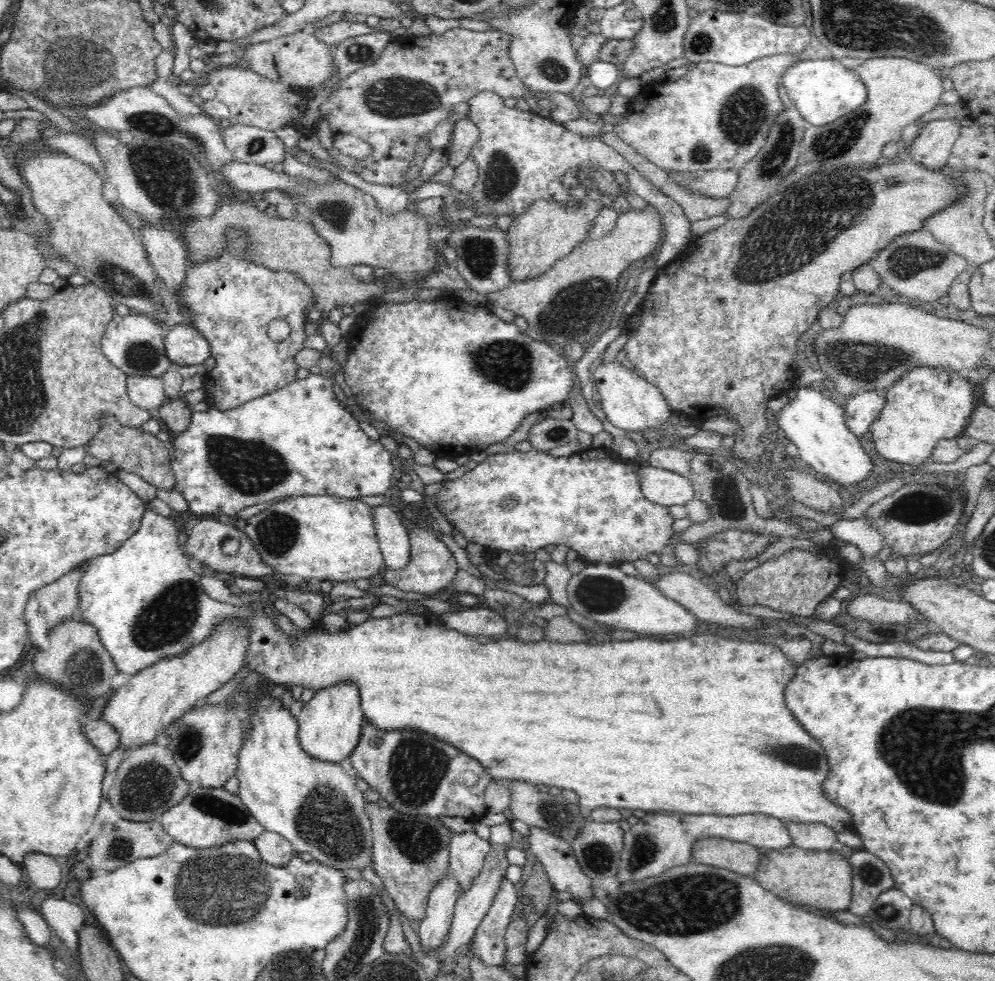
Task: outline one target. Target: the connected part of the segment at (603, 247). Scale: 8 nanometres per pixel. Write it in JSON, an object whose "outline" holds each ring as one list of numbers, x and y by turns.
{"outline":[[648,205,641,211,630,209,618,216,606,236,596,240,587,238,576,244,570,254,554,262,552,268,538,278,512,281,506,289,486,295,487,307,496,305,524,316,529,324,528,334,552,346,558,354,562,354,572,340,585,348,592,346,601,335,600,324,612,304,620,274,632,261,655,254,662,229,663,222,653,206]]}

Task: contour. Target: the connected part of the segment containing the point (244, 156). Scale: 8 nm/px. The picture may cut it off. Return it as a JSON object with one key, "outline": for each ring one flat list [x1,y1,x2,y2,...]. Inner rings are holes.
{"outline":[[230,124,222,129,223,140,232,152,234,161,266,164,283,161,286,147,272,130,262,130,255,126]]}

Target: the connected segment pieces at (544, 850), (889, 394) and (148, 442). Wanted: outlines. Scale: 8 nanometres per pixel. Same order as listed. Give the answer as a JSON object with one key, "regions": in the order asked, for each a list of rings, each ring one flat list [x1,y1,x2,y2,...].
{"regions":[[[530,826,529,830,527,847,544,865,553,888,560,892,570,892,571,900,579,905,580,902,593,898,592,879,580,869,571,843,535,826]],[[918,366,910,372,906,372,900,380,896,380,892,386,886,389,884,406,882,406,878,418,870,425,869,431,872,434,872,442,875,443,875,449,880,456,894,462,916,466,929,461,939,440,955,438,964,434,975,408,974,385,963,378,962,371]],[[111,414,102,416,102,426,96,436,86,443,86,454,101,461,111,461,118,469,141,476,144,481,157,488,172,490,175,488,175,474,171,469,174,450,173,441,160,441,156,435,144,432,139,427,122,426]]]}

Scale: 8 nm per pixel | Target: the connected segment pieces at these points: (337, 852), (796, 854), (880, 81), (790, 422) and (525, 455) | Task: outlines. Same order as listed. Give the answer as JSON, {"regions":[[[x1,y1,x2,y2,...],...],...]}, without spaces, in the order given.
{"regions":[[[270,695,254,699,254,714,249,716,250,728,242,748,238,750,236,777,239,797,252,816,270,832,281,834,296,853,308,852,313,860,336,870,363,870,373,866,371,820,365,811,363,793,356,787,357,776,350,776,338,762,312,758,300,746,298,721,288,707]],[[792,844,761,854,755,880,778,898,823,911,846,911,852,902,852,867,839,848,811,851]],[[870,58,864,60,863,64,856,68,855,74,868,89,867,101,858,109,827,125,808,125,803,134,799,165,818,162,820,167,817,172,828,174,841,168,848,168,848,166,859,167,866,162,873,165,878,159,881,159,885,144,900,144,902,129,905,126,914,121,920,121,921,116,928,114,930,110,934,110,938,104,942,103,941,96,944,94,942,88,943,71,932,69,932,67,924,65,923,62,920,64,911,58]],[[800,387,796,397,776,413,778,426,797,446,797,463,809,465,818,472,819,477,829,478,837,487,856,486,872,476,874,463,864,451,862,442,848,429,845,409,837,397,827,398,814,388]],[[593,446,582,449,569,456,554,457,547,452,532,449,528,452,513,451,511,453,496,453,490,455,482,463,465,473,461,478,448,481,442,490,432,498,434,505,446,517,456,532,460,532,468,542,476,542,485,549,494,550,494,552,506,552,506,554,523,554,536,553,539,549,544,549,548,545,564,545,576,551,580,559,585,563,607,563,610,565,620,566,624,562,632,562,638,559,644,559,650,553,660,554,665,546,670,545,671,536,674,535,672,525,675,519,670,515,668,506,658,505,649,502,644,498,642,485,637,475,640,464,635,461,626,461,616,456,612,450,605,448,594,448]]]}

